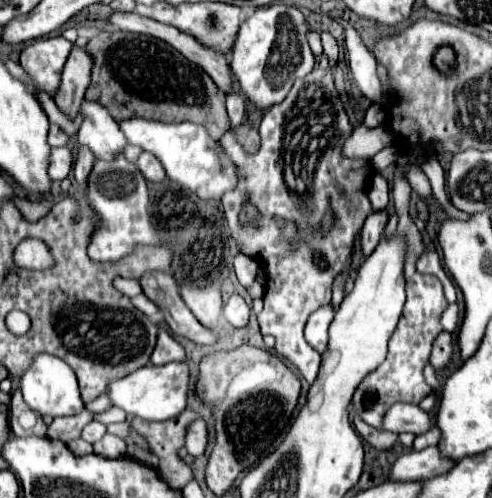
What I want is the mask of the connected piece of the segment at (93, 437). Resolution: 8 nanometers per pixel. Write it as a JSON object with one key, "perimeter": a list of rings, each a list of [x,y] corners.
{"perimeter":[[[94,420],[94,422],[90,422],[90,424],[82,430],[82,440],[94,444],[94,442],[98,442],[104,434],[106,434],[106,426],[104,426],[102,422],[96,422],[96,420]]]}

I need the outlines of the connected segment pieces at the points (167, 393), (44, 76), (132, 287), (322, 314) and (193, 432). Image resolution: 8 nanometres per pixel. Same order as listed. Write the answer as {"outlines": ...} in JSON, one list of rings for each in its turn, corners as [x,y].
{"outlines":[[[[168,362],[162,366],[148,364],[138,368],[136,372],[128,374],[126,378],[114,380],[108,386],[108,396],[114,406],[122,408],[144,420],[170,420],[184,412],[188,404],[188,390],[190,390],[190,370],[186,362]]],[[[62,36],[36,40],[20,54],[20,66],[30,74],[36,88],[54,96],[60,86],[62,68],[70,54],[72,42]]],[[[116,278],[114,280],[114,286],[122,292],[122,294],[126,294],[126,296],[136,296],[136,294],[140,294],[142,292],[142,288],[140,288],[140,284],[134,280],[134,278]]],[[[324,306],[320,310],[316,310],[308,322],[306,322],[306,328],[304,328],[304,338],[306,342],[310,342],[312,348],[316,348],[318,352],[326,350],[326,342],[328,342],[328,326],[334,318],[334,310],[332,306]]],[[[196,420],[192,422],[192,426],[188,428],[186,434],[186,450],[192,456],[202,456],[206,452],[206,444],[208,444],[208,426],[204,420]]]]}

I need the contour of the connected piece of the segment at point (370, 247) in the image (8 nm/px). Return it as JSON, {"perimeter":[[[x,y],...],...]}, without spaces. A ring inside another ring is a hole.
{"perimeter":[[[378,210],[378,212],[370,212],[368,214],[368,218],[366,218],[364,226],[362,226],[362,232],[360,232],[362,252],[366,256],[370,256],[374,252],[374,248],[378,246],[386,222],[388,222],[388,212],[386,210]]]}

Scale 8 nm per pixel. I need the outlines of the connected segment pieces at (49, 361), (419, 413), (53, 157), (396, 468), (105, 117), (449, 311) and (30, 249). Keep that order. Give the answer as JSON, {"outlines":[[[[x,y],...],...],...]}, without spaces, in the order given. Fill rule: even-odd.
{"outlines":[[[[40,354],[38,358],[34,358],[32,366],[20,378],[20,388],[22,388],[26,404],[44,416],[46,414],[50,414],[50,416],[72,416],[72,414],[78,414],[84,410],[84,402],[80,400],[80,390],[78,390],[78,382],[76,382],[76,374],[58,356]]],[[[396,402],[388,408],[384,420],[382,420],[382,428],[390,430],[390,432],[412,432],[412,434],[424,434],[430,428],[430,418],[428,414],[418,408],[416,404],[402,404]]],[[[52,148],[50,154],[50,178],[52,180],[62,180],[68,176],[72,168],[72,152],[68,148]]],[[[436,446],[426,448],[422,452],[412,450],[408,454],[402,454],[392,464],[388,480],[392,480],[392,482],[420,482],[420,480],[444,474],[454,464],[456,464],[454,460],[442,458]]],[[[84,100],[82,114],[84,122],[78,130],[78,142],[90,148],[98,160],[112,162],[120,156],[128,146],[128,140],[108,110],[96,102]]],[[[457,303],[449,304],[440,316],[440,324],[445,331],[453,333],[459,325],[459,307]]],[[[24,238],[14,248],[14,262],[26,270],[48,270],[54,266],[54,256],[44,240],[40,238]]]]}

